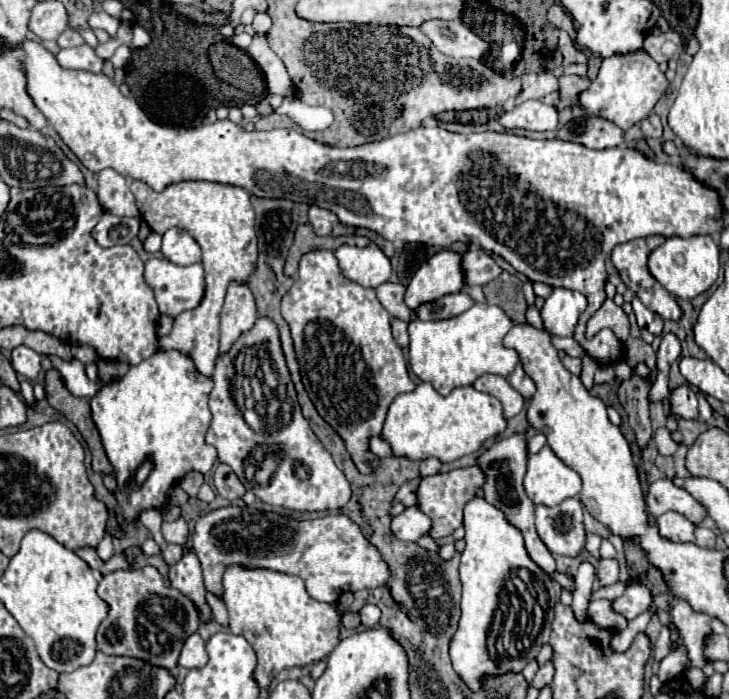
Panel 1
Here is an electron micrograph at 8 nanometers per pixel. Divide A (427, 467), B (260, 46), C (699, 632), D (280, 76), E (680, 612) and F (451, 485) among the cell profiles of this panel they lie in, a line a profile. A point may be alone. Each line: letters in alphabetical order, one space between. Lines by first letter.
A
B D
C E
F

